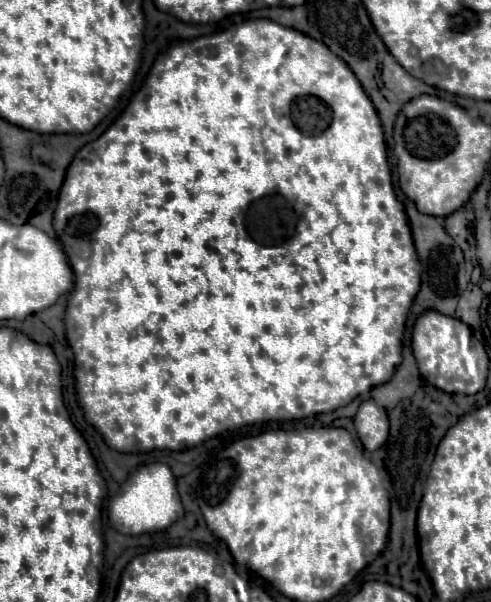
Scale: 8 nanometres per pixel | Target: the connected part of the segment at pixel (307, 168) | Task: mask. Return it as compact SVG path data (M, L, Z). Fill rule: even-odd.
M270 19L246 20L242 24L236 24L228 30L212 34L212 36L200 36L200 38L194 38L194 40L180 40L180 42L174 42L168 50L161 54L154 62L152 70L150 70L146 88L142 88L140 92L134 95L126 109L115 120L114 128L108 128L98 140L86 144L76 154L72 164L68 166L66 180L60 188L58 206L56 206L56 212L54 212L54 230L58 234L58 240L64 246L64 252L68 256L68 262L75 278L74 289L68 296L66 304L64 324L66 324L66 338L68 338L68 344L70 344L70 348L74 352L74 360L76 360L74 376L76 376L78 402L84 410L84 418L94 428L98 426L98 430L106 438L108 446L118 450L118 452L184 450L184 448L196 446L204 440L219 436L225 431L242 428L246 424L272 421L284 422L314 416L314 414L320 414L320 412L332 412L338 406L350 404L356 396L372 390L374 386L388 382L392 378L396 366L402 360L402 350L400 350L402 342L400 340L402 340L404 334L406 316L408 316L412 306L412 300L414 300L416 292L420 290L420 278L418 278L420 276L420 264L418 264L418 256L416 256L416 248L414 248L414 242L412 242L412 234L410 234L410 225L406 212L404 212L404 206L396 198L394 192L387 158L387 145L384 141L380 118L378 118L370 98L366 96L360 82L356 80L356 76L352 74L352 70L348 68L348 64L344 60L340 60L326 44L322 44L318 40L312 40L310 36L304 36L302 32L298 32L294 28L286 28L282 24L276 24ZM144 240L148 240L148 248L140 248L140 244L144 244ZM144 252L152 252L152 260L154 260L152 264L156 264L156 270L152 270L152 272L148 270L148 268L152 268L152 264L148 264L148 256L144 256Z

